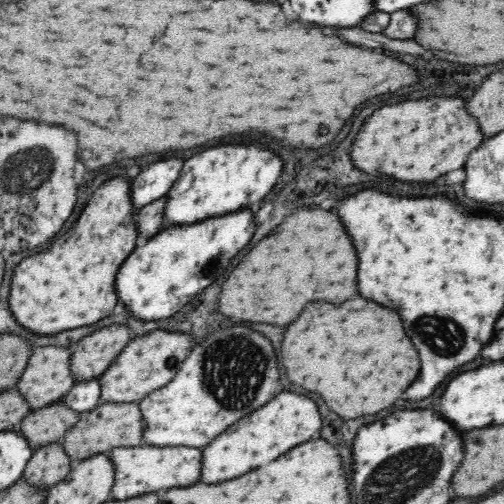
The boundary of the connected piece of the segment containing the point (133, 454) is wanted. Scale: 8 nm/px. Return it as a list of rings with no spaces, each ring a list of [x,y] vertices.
[[[136,446],[136,448],[114,448],[108,451],[114,460],[116,480],[112,488],[112,496],[116,500],[122,498],[134,498],[146,492],[158,492],[168,488],[184,488],[200,482],[200,464],[202,464],[202,452],[198,448],[154,448],[154,446]]]

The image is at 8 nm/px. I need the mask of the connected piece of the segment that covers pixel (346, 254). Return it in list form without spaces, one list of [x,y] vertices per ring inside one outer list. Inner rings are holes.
[[[318,206],[298,208],[272,236],[260,240],[222,286],[218,308],[244,322],[290,324],[310,300],[342,302],[358,294],[358,254],[340,218]],[[280,288],[280,290],[274,290]]]

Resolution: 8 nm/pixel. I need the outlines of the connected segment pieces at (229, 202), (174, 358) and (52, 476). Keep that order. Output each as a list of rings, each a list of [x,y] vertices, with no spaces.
[[[226,144],[222,150],[206,150],[202,156],[194,156],[184,162],[182,174],[168,192],[170,224],[192,224],[210,216],[228,214],[250,204],[256,204],[276,188],[276,180],[282,174],[282,158],[272,150],[258,144]]]
[[[154,330],[150,334],[138,335],[117,356],[117,359],[99,376],[101,400],[114,403],[136,402],[146,394],[162,388],[168,380],[178,374],[182,360],[192,352],[194,340],[190,334]]]
[[[59,440],[37,447],[25,466],[23,476],[30,484],[47,490],[62,482],[73,464],[64,450],[62,441]]]

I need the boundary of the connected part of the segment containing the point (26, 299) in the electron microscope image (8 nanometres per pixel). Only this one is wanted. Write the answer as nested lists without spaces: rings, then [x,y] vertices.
[[[114,178],[106,182],[106,188],[98,188],[94,192],[94,202],[90,202],[70,232],[62,234],[50,250],[36,254],[32,258],[22,260],[12,276],[12,292],[10,292],[10,308],[18,322],[36,334],[56,334],[70,328],[94,324],[112,314],[118,294],[116,294],[116,274],[122,262],[132,254],[138,238],[138,226],[134,220],[134,208],[130,198],[130,182],[128,178]]]

